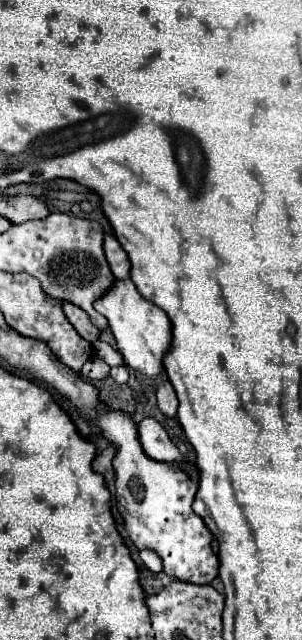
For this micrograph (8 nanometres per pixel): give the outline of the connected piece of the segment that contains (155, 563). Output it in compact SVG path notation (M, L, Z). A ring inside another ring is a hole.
M143 549L143 551L141 551L141 559L143 559L145 567L151 569L153 573L159 573L159 571L163 569L163 561L161 561L159 555L157 555L155 551L151 551L151 549Z

